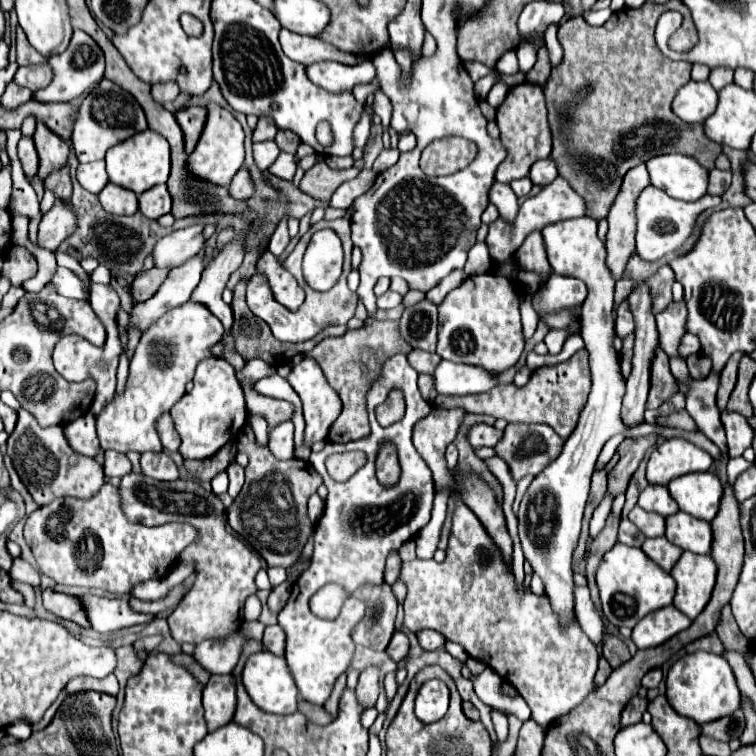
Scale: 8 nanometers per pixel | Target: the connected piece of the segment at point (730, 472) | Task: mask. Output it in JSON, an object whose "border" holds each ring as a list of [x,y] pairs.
{"border":[[[743,456],[731,458],[729,464],[727,464],[727,484],[733,488],[733,482],[737,480],[737,476],[739,476],[741,472],[745,472],[745,468],[749,468],[749,466],[755,466],[755,464],[753,464],[753,462],[747,462]]]}

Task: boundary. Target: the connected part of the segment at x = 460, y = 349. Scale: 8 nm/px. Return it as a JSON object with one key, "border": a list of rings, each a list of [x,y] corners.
{"border":[[[479,274],[467,278],[439,304],[437,354],[451,362],[479,366],[495,376],[515,366],[525,348],[517,296],[517,284],[499,274]]]}

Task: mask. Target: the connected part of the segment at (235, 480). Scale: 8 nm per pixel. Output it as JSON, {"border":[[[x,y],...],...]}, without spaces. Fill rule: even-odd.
{"border":[[[233,462],[233,464],[229,464],[227,474],[229,474],[229,496],[233,496],[233,498],[235,498],[235,496],[239,494],[239,490],[241,490],[241,486],[243,486],[245,468],[243,468],[241,464]]]}

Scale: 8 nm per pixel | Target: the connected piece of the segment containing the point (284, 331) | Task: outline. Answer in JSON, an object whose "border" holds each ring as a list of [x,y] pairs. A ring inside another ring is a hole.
{"border":[[[339,218],[339,220],[319,220],[317,224],[313,224],[313,226],[307,230],[307,234],[301,236],[301,240],[297,242],[295,250],[293,250],[293,252],[285,258],[285,262],[283,262],[283,266],[297,278],[299,286],[301,286],[301,288],[305,290],[305,294],[307,294],[305,302],[301,304],[301,308],[297,311],[290,311],[279,304],[277,300],[273,300],[271,288],[269,288],[267,280],[265,280],[261,274],[255,274],[255,276],[249,280],[249,286],[247,286],[247,304],[249,304],[251,312],[253,312],[255,316],[259,316],[261,320],[265,320],[265,322],[269,324],[273,336],[275,336],[277,340],[281,340],[281,342],[305,342],[305,340],[311,340],[311,338],[313,338],[315,334],[319,334],[325,326],[347,324],[347,322],[353,318],[353,314],[355,314],[355,308],[357,308],[357,294],[351,292],[349,286],[347,286],[347,276],[349,276],[349,272],[351,272],[351,266],[345,266],[345,268],[343,268],[343,276],[339,278],[339,282],[337,282],[331,290],[327,290],[327,292],[315,292],[315,290],[303,280],[303,276],[301,276],[301,274],[303,274],[303,272],[301,272],[301,260],[303,260],[305,248],[307,248],[307,244],[309,244],[309,238],[311,238],[317,230],[321,230],[321,228],[335,228],[335,232],[339,234],[341,242],[345,242],[347,246],[353,248],[353,240],[351,240],[351,232],[349,232],[349,220],[345,220],[345,218]]]}

